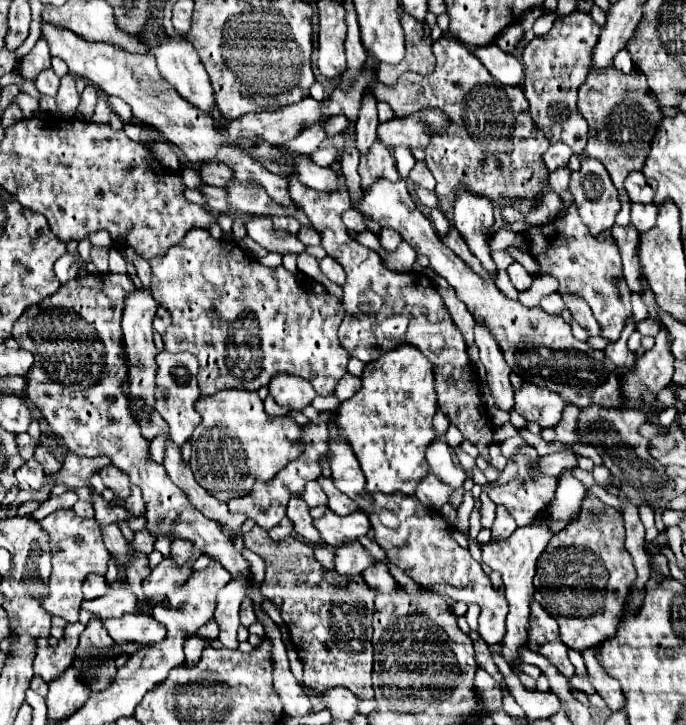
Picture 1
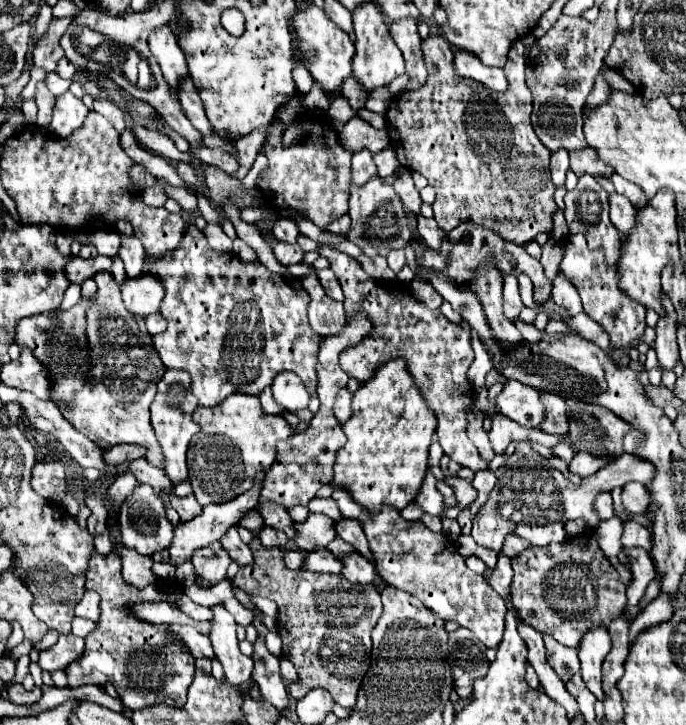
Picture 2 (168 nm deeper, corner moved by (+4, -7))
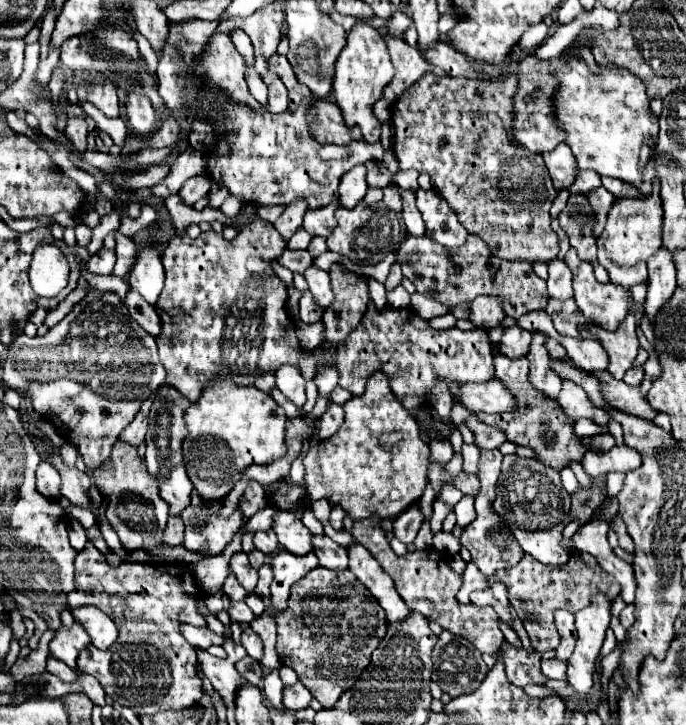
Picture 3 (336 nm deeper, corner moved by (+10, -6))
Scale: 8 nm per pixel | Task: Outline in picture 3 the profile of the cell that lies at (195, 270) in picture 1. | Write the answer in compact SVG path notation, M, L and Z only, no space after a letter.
M254 218L242 226L238 238L228 242L218 232L204 232L192 240L186 234L174 236L162 252L162 264L166 268L166 286L158 298L156 310L162 318L162 334L156 338L162 366L166 368L166 382L174 386L190 402L196 402L202 386L208 378L230 378L240 386L254 384L256 378L268 370L276 370L282 364L298 366L302 348L296 338L294 324L286 310L288 290L274 274L271 262L286 250L286 240L278 230L260 218Z

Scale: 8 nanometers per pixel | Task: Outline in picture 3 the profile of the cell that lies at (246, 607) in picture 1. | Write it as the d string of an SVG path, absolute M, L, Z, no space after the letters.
M232 602L232 606L230 606L230 616L234 618L234 620L238 620L238 622L252 622L256 616L254 616L254 612L246 606L246 602Z

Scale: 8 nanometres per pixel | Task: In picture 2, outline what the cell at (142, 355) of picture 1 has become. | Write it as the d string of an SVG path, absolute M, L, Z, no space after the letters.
M144 273L140 279L130 279L122 283L122 301L126 307L130 307L130 313L134 317L156 313L162 297L164 289L160 287L160 281L150 273Z

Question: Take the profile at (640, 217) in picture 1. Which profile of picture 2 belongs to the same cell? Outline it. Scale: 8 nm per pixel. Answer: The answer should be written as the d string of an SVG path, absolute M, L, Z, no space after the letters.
M610 195L610 219L616 223L622 235L630 235L636 227L636 209L624 195Z

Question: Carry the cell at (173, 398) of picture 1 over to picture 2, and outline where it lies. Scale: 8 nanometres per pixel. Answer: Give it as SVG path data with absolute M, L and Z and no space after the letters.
M166 369L166 373L162 375L162 379L158 383L158 393L150 405L150 411L152 411L152 427L156 431L158 443L164 451L164 457L166 457L164 473L172 479L172 483L184 481L188 477L188 469L186 469L188 443L190 443L192 435L200 431L200 425L192 421L192 411L196 407L198 407L196 397L190 391L190 375L186 371Z

